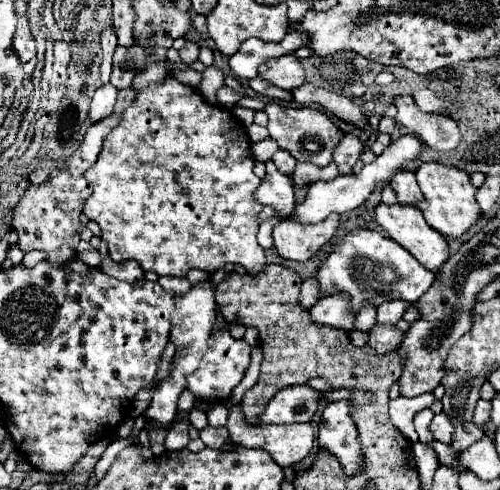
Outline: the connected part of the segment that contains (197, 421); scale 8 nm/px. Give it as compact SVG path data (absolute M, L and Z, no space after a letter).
M193 407L189 413L190 424L201 431L208 425L207 413Z

